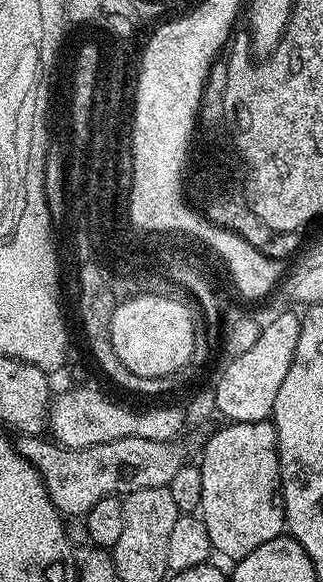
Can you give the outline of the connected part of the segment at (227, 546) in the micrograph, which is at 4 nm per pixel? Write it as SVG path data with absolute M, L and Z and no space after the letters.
M227 422L206 443L202 451L200 466L204 493L200 517L208 529L208 537L212 541L217 554L227 555L230 561L248 557L260 545L272 541L283 534L286 525L286 513L280 498L282 473L278 470L278 434L273 422L264 423L232 423Z

